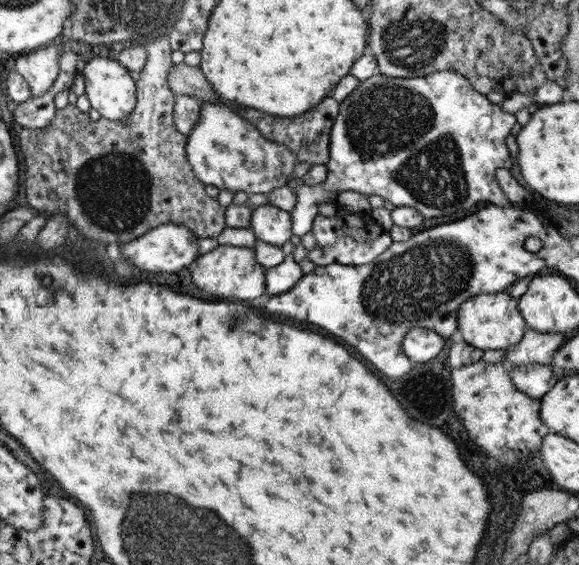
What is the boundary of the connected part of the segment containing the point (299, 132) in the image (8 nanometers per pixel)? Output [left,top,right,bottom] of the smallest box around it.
[242,96,339,165]

